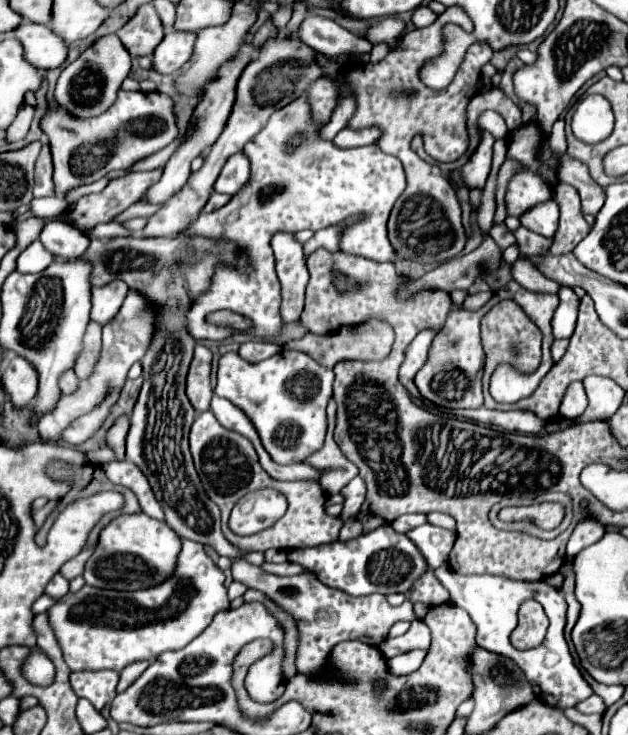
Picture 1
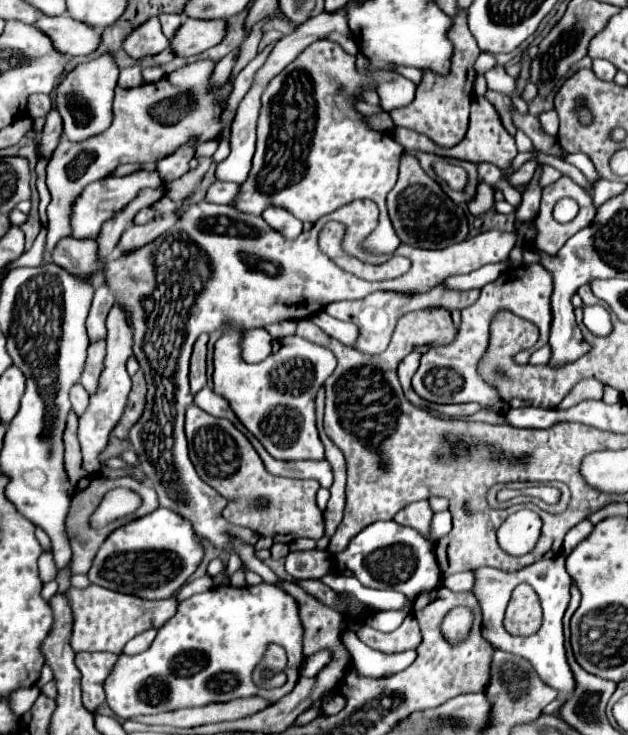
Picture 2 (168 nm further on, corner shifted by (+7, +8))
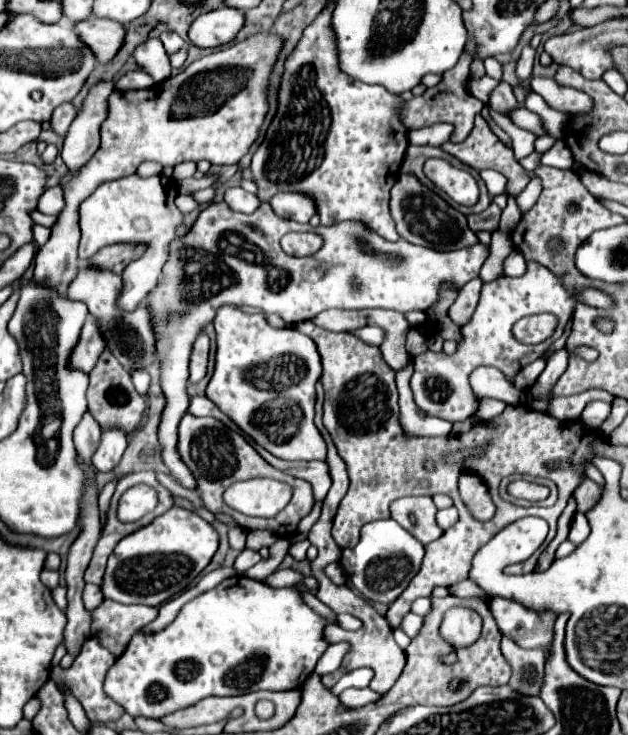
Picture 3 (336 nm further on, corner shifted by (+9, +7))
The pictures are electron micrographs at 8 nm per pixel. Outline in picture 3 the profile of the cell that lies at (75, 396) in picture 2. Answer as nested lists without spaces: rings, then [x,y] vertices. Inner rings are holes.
[[[89,411],[83,415],[81,423],[77,425],[73,439],[75,439],[75,447],[77,447],[77,453],[83,459],[83,463],[97,473],[97,469],[91,463],[91,455],[93,455],[93,449],[97,449],[97,445],[101,441],[101,429]]]

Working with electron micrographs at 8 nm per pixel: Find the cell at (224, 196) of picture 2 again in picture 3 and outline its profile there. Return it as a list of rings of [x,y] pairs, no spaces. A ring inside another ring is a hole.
[[[241,187],[227,189],[225,191],[225,201],[229,203],[229,207],[233,207],[235,211],[241,211],[241,213],[253,213],[261,205],[257,195],[251,195],[251,193],[243,191]]]

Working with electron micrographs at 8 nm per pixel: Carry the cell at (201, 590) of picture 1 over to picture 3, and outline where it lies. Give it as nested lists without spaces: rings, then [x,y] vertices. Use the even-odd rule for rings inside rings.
[[[105,599],[95,611],[91,611],[91,617],[93,635],[99,637],[115,657],[119,657],[127,649],[133,633],[157,617],[157,607],[121,605],[117,601]]]

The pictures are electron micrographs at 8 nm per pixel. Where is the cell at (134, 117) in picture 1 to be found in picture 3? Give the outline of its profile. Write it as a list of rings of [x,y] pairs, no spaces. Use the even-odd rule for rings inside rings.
[[[255,33],[245,41],[193,61],[179,75],[141,91],[113,91],[101,145],[81,173],[65,183],[65,209],[51,229],[51,239],[39,247],[35,257],[35,281],[49,281],[61,297],[77,275],[79,217],[77,207],[101,183],[133,175],[143,161],[175,167],[183,161],[207,159],[213,165],[237,165],[257,141],[259,129],[269,113],[269,77],[283,49],[283,37]]]

